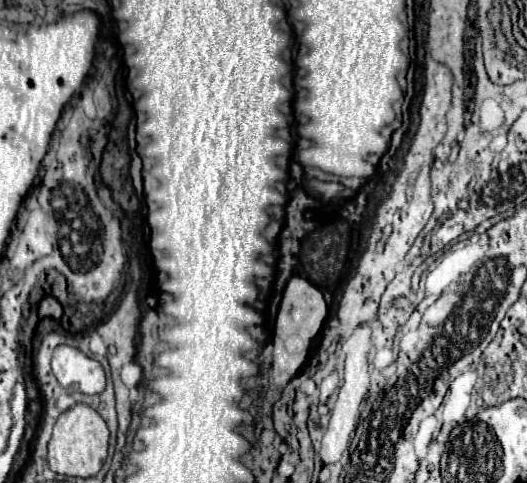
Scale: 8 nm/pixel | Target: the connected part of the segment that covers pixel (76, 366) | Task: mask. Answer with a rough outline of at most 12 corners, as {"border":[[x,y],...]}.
{"border":[[59,345],[53,375],[61,387],[85,395],[105,389],[99,361]]}

